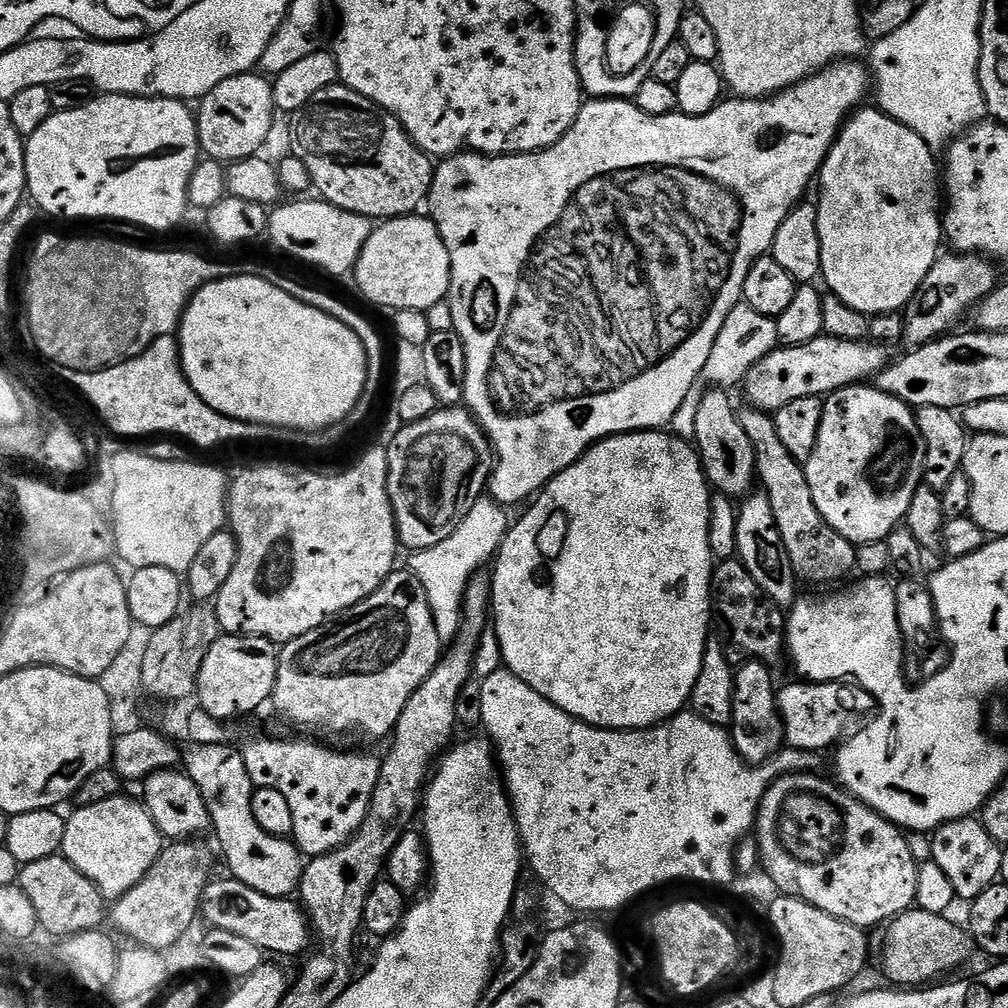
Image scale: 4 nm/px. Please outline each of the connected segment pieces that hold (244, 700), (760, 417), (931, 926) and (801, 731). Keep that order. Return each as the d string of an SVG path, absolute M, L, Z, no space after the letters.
M221 635L220 639L214 642L214 646L210 646L210 654L206 654L206 662L202 662L202 670L198 674L195 695L200 696L199 707L212 715L214 720L228 722L231 716L244 716L263 704L267 705L276 681L277 655L277 645L266 638Z
M741 411L739 418L746 434L750 434L750 442L754 442L758 484L770 500L770 510L774 512L778 534L792 563L792 573L803 583L805 580L808 584L839 585L839 580L856 568L857 545L842 538L842 534L834 531L818 514L801 461L792 459L786 446L782 446L775 419L767 412L747 411Z
M913 906L891 921L884 936L884 953L880 956L885 978L893 980L896 986L928 986L937 979L936 975L944 978L947 972L954 971L968 956L970 936L948 919L947 915L930 914Z
M855 682L796 683L800 684L788 684L776 692L776 705L783 724L783 739L789 748L823 753L823 748L831 749L849 734L855 733L878 708L873 696Z

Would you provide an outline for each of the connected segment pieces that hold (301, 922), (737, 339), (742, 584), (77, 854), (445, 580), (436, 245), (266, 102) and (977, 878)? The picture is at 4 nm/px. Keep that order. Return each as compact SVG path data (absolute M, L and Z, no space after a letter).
M213 879L206 886L204 897L200 900L200 916L208 919L212 928L238 934L246 938L246 942L254 942L254 946L258 946L265 953L273 952L276 956L303 957L309 951L308 917L295 899L267 896L246 886L241 880L227 879Z
M741 302L736 304L734 310L727 315L718 338L715 339L714 348L703 367L701 379L708 382L711 387L722 390L732 390L732 387L741 385L745 375L758 361L763 360L777 347L777 326L773 317L758 314L756 310Z
M738 558L721 560L712 569L710 628L733 666L740 666L745 661L760 661L775 666L780 659L785 659L785 613L781 605L775 604L760 589L758 582L750 578L750 570L746 570L746 566Z
M118 795L112 800L91 804L85 808L77 807L76 813L67 817L64 826L64 847L62 854L77 870L86 874L90 882L105 898L119 898L125 896L134 886L142 882L142 878L154 866L162 851L162 837L157 830L152 816L143 803L124 800L123 795Z
M481 498L474 502L474 506L462 518L462 522L456 525L450 538L442 538L438 546L423 548L420 552L412 552L409 555L407 567L416 575L418 582L422 582L422 590L426 590L426 602L430 602L430 614L434 618L434 630L438 630L438 638L442 642L455 640L460 622L464 619L464 595L466 586L471 582L472 577L485 567L484 563L491 561L500 551L510 527L510 519L506 513L505 505L491 498Z
M427 215L397 216L395 220L386 220L379 226L373 227L366 246L362 246L362 254L354 269L355 276L361 294L370 303L397 312L418 310L427 313L430 306L448 298L448 291L452 285L450 254L446 250L446 242L442 242L442 238L438 234L435 222Z
M263 75L230 78L207 92L198 107L200 147L203 155L213 160L231 162L257 155L272 132L272 85Z
M969 818L946 822L941 828L931 833L931 863L942 866L946 878L950 878L950 886L954 886L957 897L962 901L971 902L982 894L991 884L1001 879L1000 867L1004 864L1001 845L985 830L979 819Z

